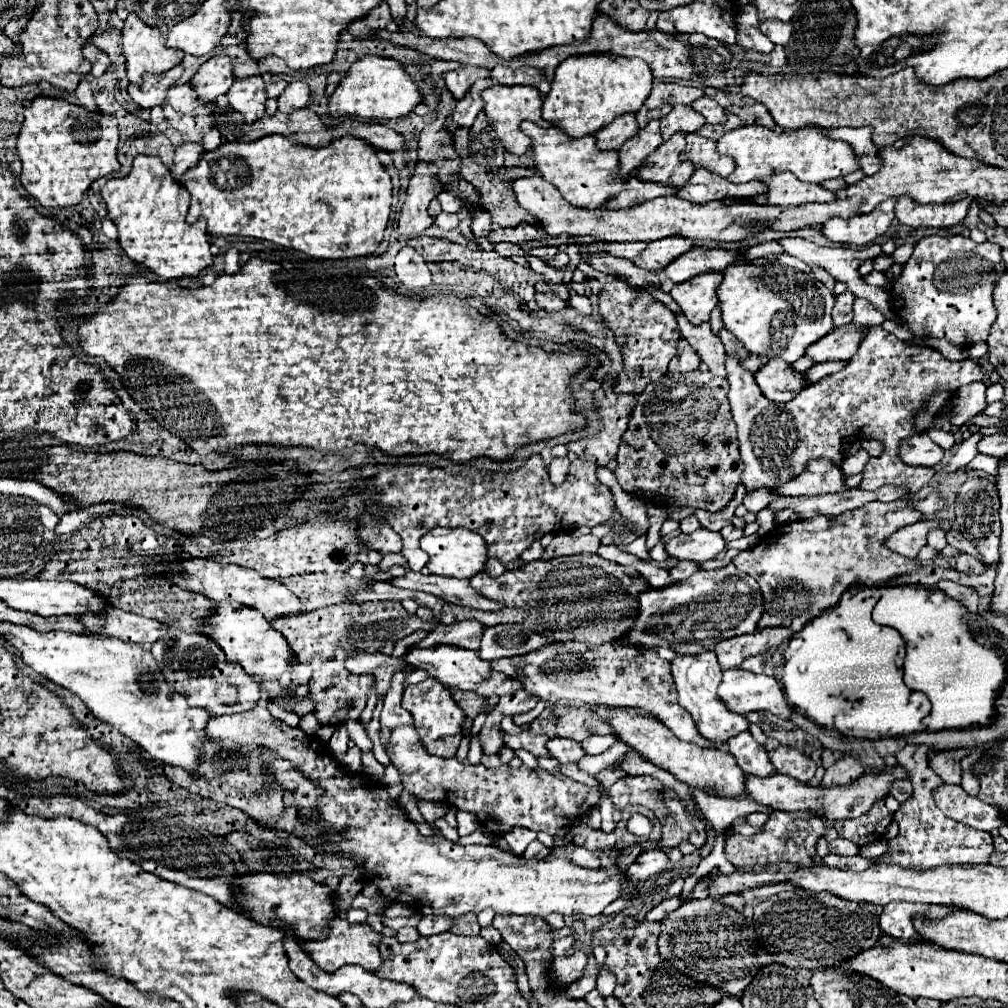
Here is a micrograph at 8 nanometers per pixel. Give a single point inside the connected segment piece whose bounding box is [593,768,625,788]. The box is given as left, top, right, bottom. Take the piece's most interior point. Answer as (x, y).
(606, 777)

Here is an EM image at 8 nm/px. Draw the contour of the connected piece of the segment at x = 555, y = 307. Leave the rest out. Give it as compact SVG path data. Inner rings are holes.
M535 292L535 300L547 312L559 312L559 310L563 310L567 306L567 302L563 302L555 292L545 292L545 294Z

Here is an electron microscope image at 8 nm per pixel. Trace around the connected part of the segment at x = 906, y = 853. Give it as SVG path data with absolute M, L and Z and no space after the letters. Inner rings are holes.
M907 744L899 754L897 760L901 766L909 770L909 780L913 782L913 796L901 804L901 808L893 814L893 820L899 824L899 836L893 840L887 840L889 852L881 856L879 860L867 860L863 856L837 856L827 854L823 862L833 868L843 870L867 870L873 864L901 864L901 866L917 866L921 870L929 866L943 866L943 864L987 864L989 856L993 852L993 838L989 832L973 830L971 826L965 826L961 822L955 822L947 818L933 802L933 788L941 786L943 780L929 768L927 764L929 746L925 744Z

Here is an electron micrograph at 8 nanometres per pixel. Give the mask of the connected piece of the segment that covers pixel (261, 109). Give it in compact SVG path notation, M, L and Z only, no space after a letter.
M249 76L249 78L237 78L233 86L227 92L229 104L243 114L245 122L255 122L265 114L265 82L261 76Z

